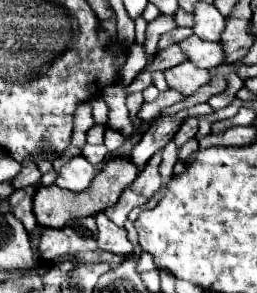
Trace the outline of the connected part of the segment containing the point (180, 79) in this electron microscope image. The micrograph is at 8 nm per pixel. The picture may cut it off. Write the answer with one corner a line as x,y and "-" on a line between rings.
188,60
182,62
182,66
174,66
174,68
166,70
164,74
166,74
168,86
182,90
182,94
186,94
186,96
194,94
202,84
210,82
210,72
194,66

